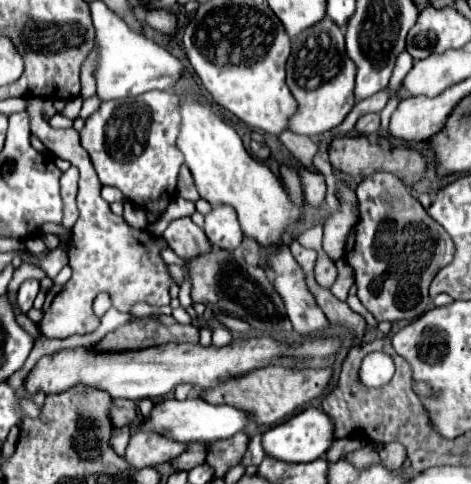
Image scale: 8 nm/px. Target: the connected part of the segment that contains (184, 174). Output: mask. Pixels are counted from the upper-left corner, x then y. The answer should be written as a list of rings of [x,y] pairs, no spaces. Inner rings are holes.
[[[182,166],[182,168],[180,168],[180,178],[178,178],[178,194],[180,194],[180,196],[190,198],[192,202],[196,202],[196,200],[200,198],[198,190],[196,190],[196,186],[194,186],[192,174],[188,172],[188,168],[186,168],[186,166]]]

